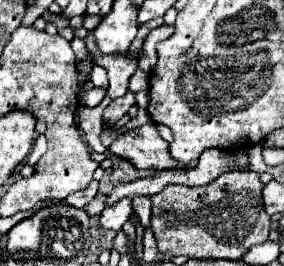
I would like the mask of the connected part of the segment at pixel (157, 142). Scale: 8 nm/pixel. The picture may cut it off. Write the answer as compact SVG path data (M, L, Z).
M153 122L143 124L127 134L119 134L109 150L123 158L129 160L135 168L151 168L151 170L175 170L175 168L185 168L191 170L197 166L197 162L191 162L189 166L181 166L177 160L171 158L169 154L169 144L161 138L157 132L157 126Z

